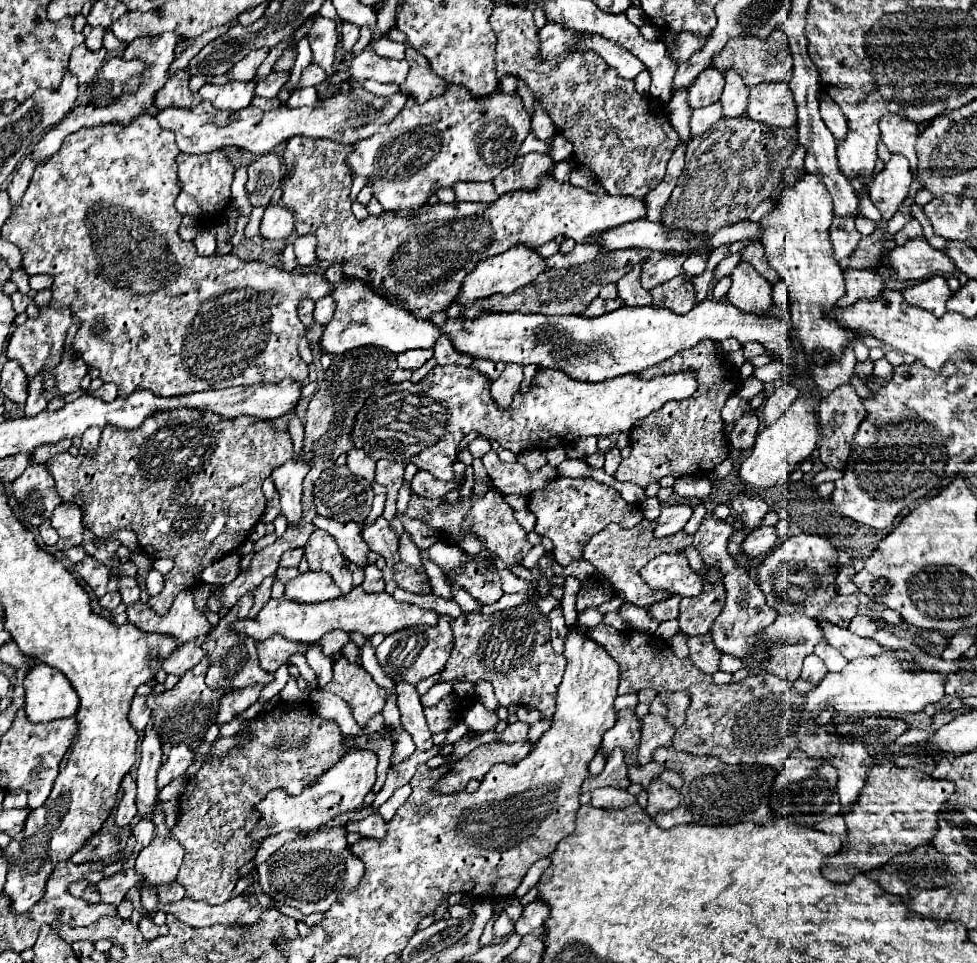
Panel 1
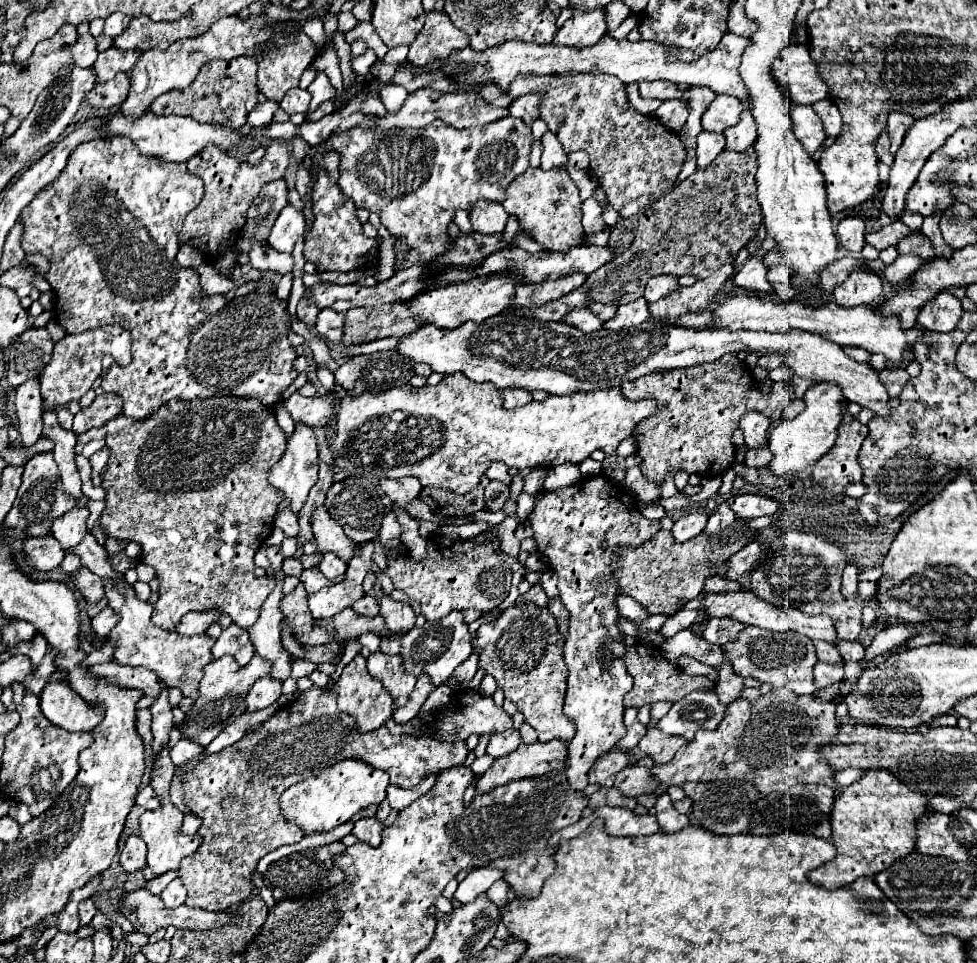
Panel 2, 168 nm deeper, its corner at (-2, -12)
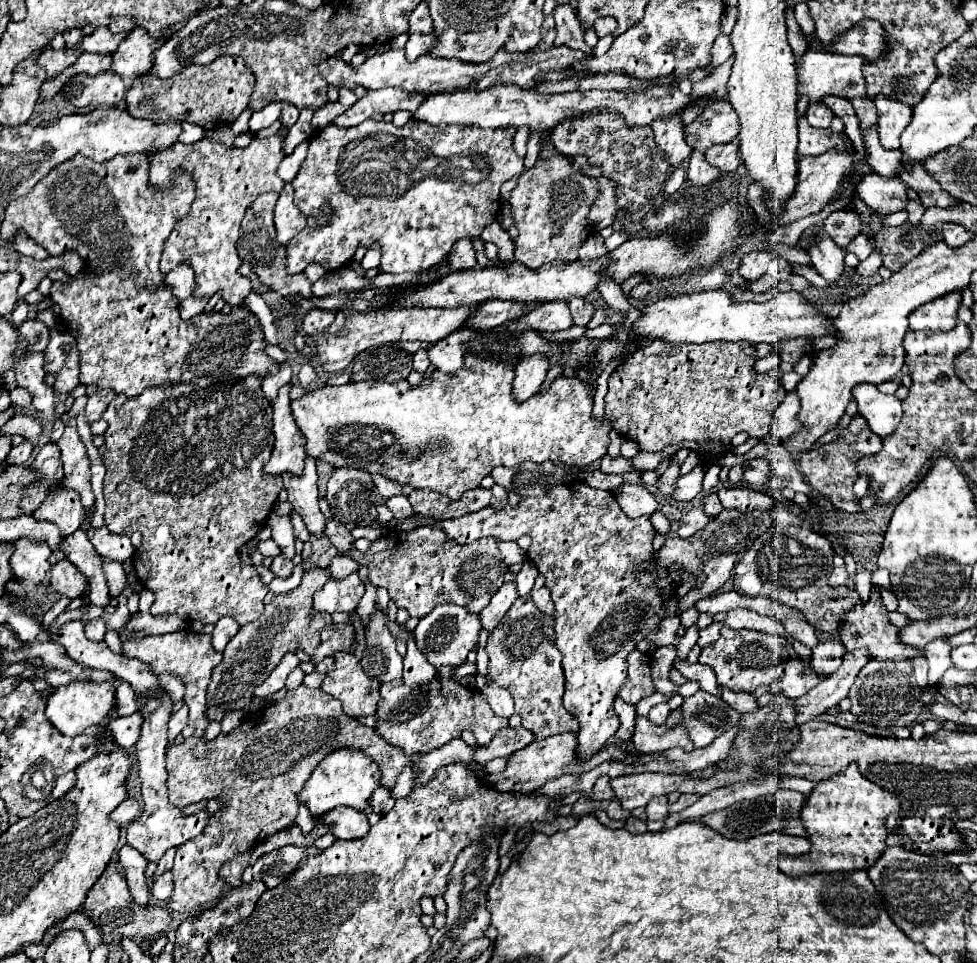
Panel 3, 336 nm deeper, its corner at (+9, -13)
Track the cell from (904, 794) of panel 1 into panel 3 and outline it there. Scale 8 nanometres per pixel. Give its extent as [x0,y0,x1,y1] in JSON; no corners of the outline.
[780,766,900,876]

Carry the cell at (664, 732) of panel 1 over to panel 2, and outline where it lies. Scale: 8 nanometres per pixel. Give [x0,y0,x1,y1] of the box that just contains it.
[639,727,687,763]

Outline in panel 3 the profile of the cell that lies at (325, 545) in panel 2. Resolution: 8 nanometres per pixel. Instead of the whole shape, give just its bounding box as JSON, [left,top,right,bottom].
[282,458,326,534]

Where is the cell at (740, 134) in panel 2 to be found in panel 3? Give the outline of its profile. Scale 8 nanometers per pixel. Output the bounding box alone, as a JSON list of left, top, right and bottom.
[706,142,740,172]

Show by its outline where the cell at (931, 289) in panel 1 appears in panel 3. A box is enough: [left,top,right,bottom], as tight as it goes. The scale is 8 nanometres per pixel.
[910,292,960,332]

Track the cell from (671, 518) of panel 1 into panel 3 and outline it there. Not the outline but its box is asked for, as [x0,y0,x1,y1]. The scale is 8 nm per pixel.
[676,508,710,538]

